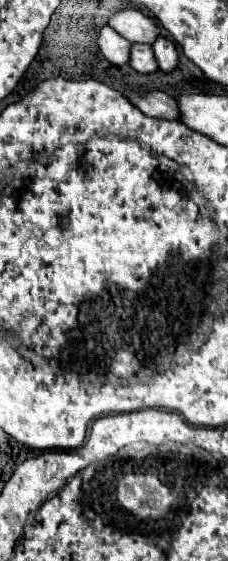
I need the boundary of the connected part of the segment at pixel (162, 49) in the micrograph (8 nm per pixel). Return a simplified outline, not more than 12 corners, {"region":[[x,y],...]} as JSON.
{"region":[[163,36],[151,44],[163,72],[177,66],[177,50]]}

